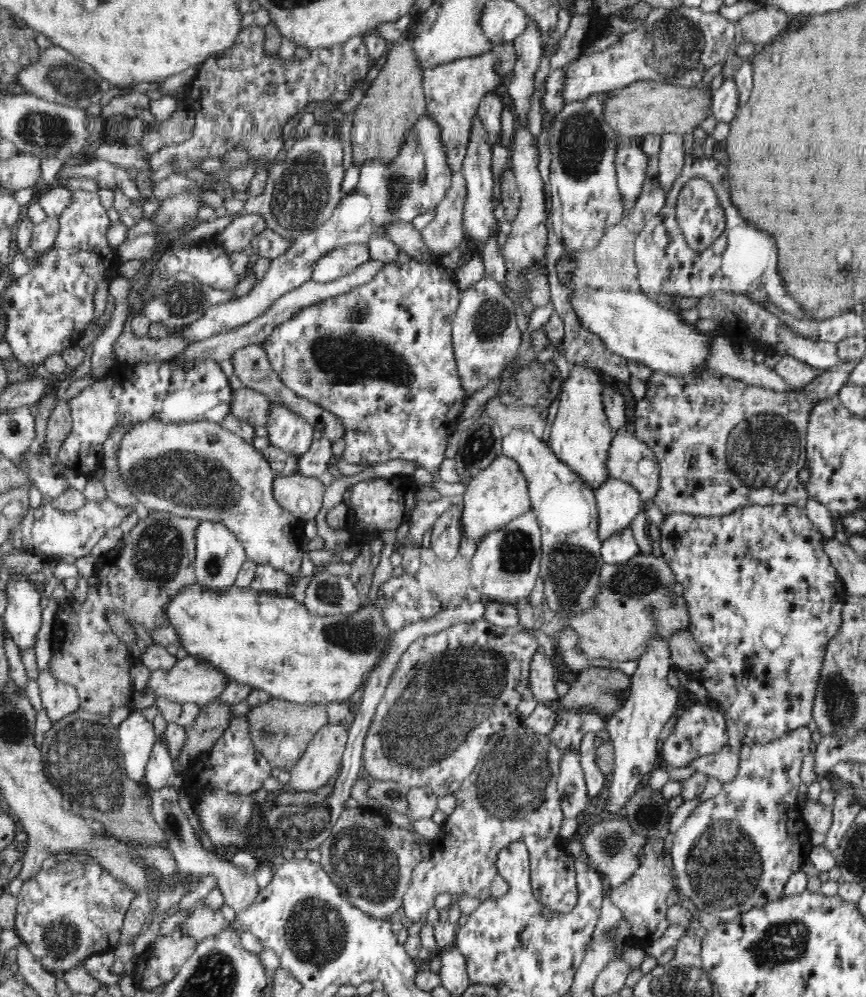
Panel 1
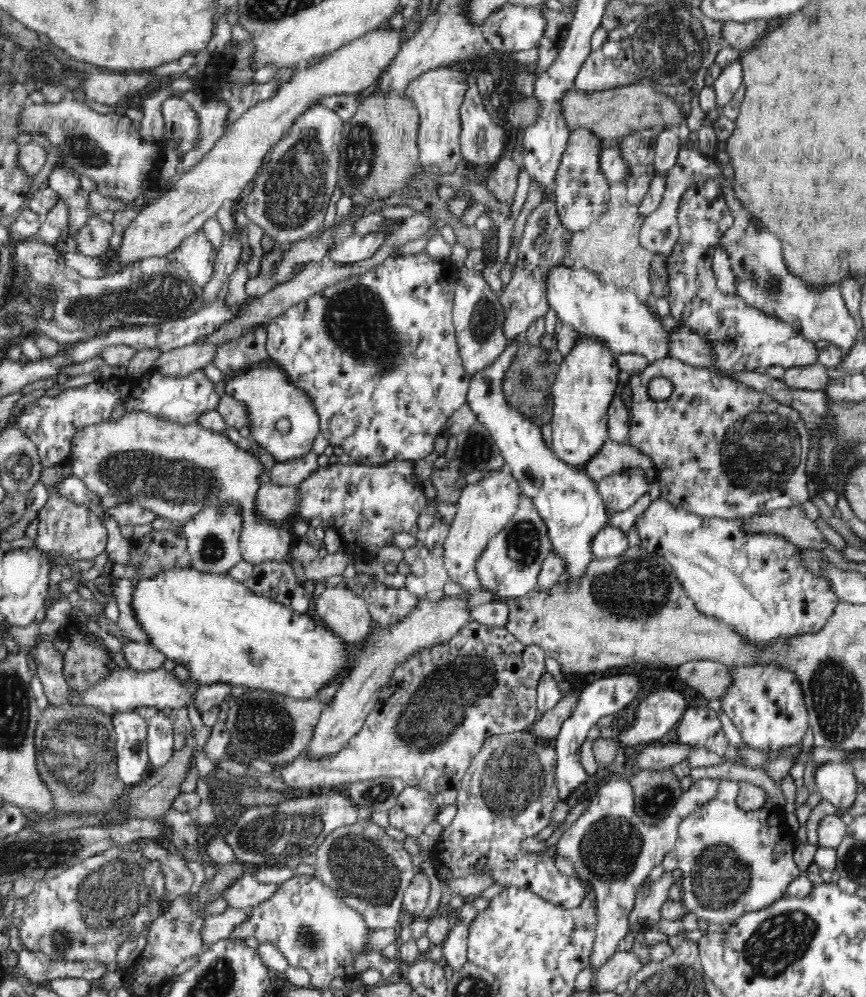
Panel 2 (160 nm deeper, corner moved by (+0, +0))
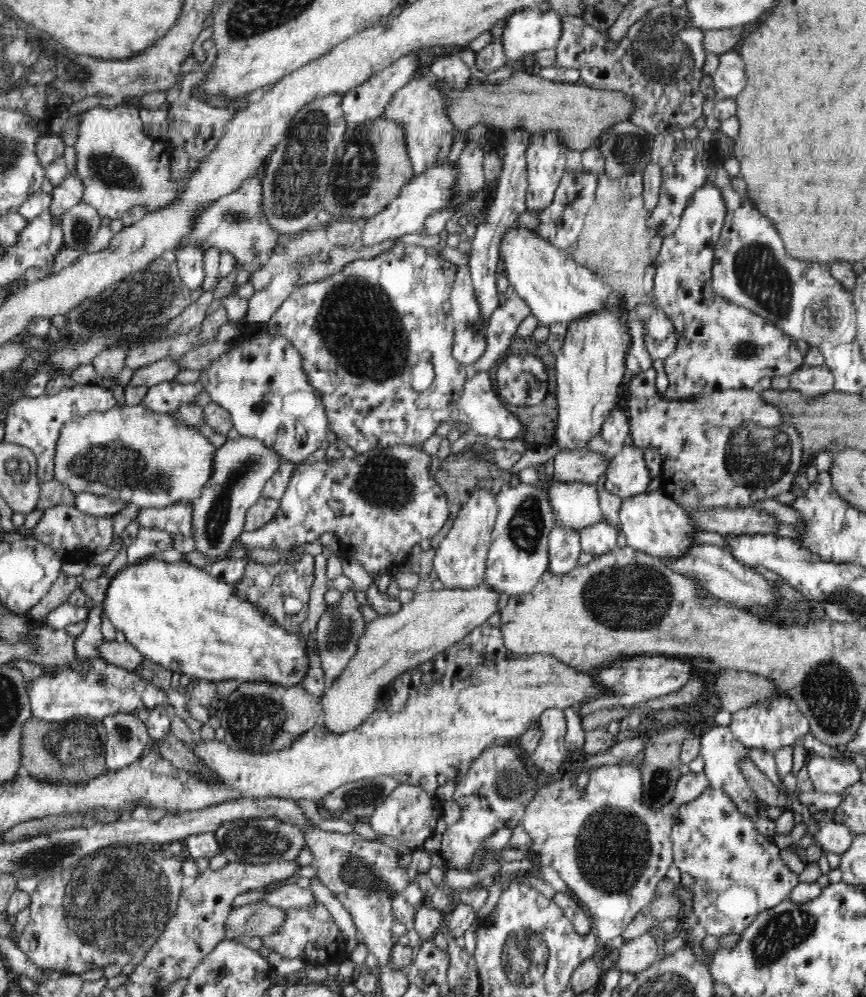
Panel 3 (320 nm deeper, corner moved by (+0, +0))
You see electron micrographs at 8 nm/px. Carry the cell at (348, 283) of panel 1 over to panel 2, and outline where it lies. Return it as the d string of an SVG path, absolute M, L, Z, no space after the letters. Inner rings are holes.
M186 345L168 352L161 352L155 360L152 369L168 376L184 376L192 374L193 370L204 368L214 358L216 345Z

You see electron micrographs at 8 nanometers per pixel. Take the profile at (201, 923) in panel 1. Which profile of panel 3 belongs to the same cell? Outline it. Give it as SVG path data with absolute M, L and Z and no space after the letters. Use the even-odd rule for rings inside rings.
M265 902L240 906L229 913L226 930L232 937L268 938L284 926L288 910L268 905Z

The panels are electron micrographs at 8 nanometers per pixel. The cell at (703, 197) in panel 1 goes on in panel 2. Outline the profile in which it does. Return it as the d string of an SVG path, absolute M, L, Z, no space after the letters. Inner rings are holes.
M701 179L696 181L685 194L682 195L677 208L677 223L679 224L679 236L672 246L672 250L665 255L666 271L668 271L668 296L666 296L670 308L670 314L676 324L688 327L696 331L702 338L710 341L710 364L708 370L714 370L720 376L732 378L732 374L756 371L762 366L766 369L772 366L803 367L812 365L818 360L818 350L810 339L802 337L788 322L784 322L774 315L764 314L764 311L756 307L748 306L744 299L731 294L723 294L718 289L716 277L712 270L712 259L719 245L720 238L734 221L731 211L728 209L721 181L715 179Z

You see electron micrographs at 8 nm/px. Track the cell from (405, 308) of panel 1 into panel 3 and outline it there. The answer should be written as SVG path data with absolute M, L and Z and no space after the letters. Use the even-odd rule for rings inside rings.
M397 243L368 260L352 260L344 264L336 274L324 276L322 280L316 280L306 286L297 286L290 292L290 296L282 302L278 310L266 323L267 332L279 334L280 337L287 338L289 342L301 354L301 368L309 378L309 384L321 394L321 400L326 409L329 429L336 433L339 440L344 441L357 454L368 453L375 449L388 449L395 445L410 445L416 449L423 449L426 440L435 434L437 428L445 420L453 418L456 413L456 404L462 394L466 378L465 365L459 363L452 356L452 342L454 338L455 326L451 317L450 294L456 278L458 265L448 260L443 260L435 254L435 251L424 246L414 246L410 244ZM420 361L430 361L435 370L435 377L430 388L424 393L416 393L412 390L411 374L412 368Z

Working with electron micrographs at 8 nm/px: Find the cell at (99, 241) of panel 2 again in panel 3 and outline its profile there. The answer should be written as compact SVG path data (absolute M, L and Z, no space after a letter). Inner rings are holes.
M83 201L66 210L57 220L62 230L65 244L74 250L84 250L94 238L96 230L101 228L101 215L89 204Z

